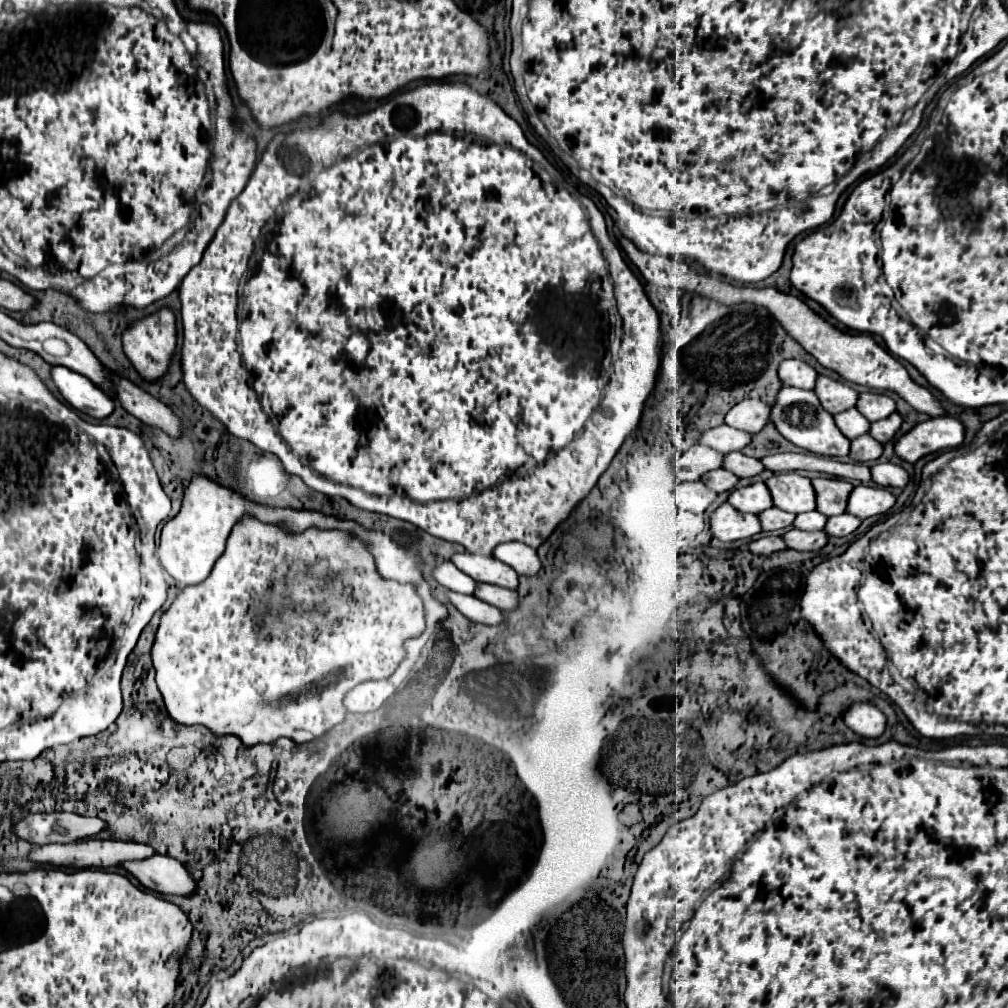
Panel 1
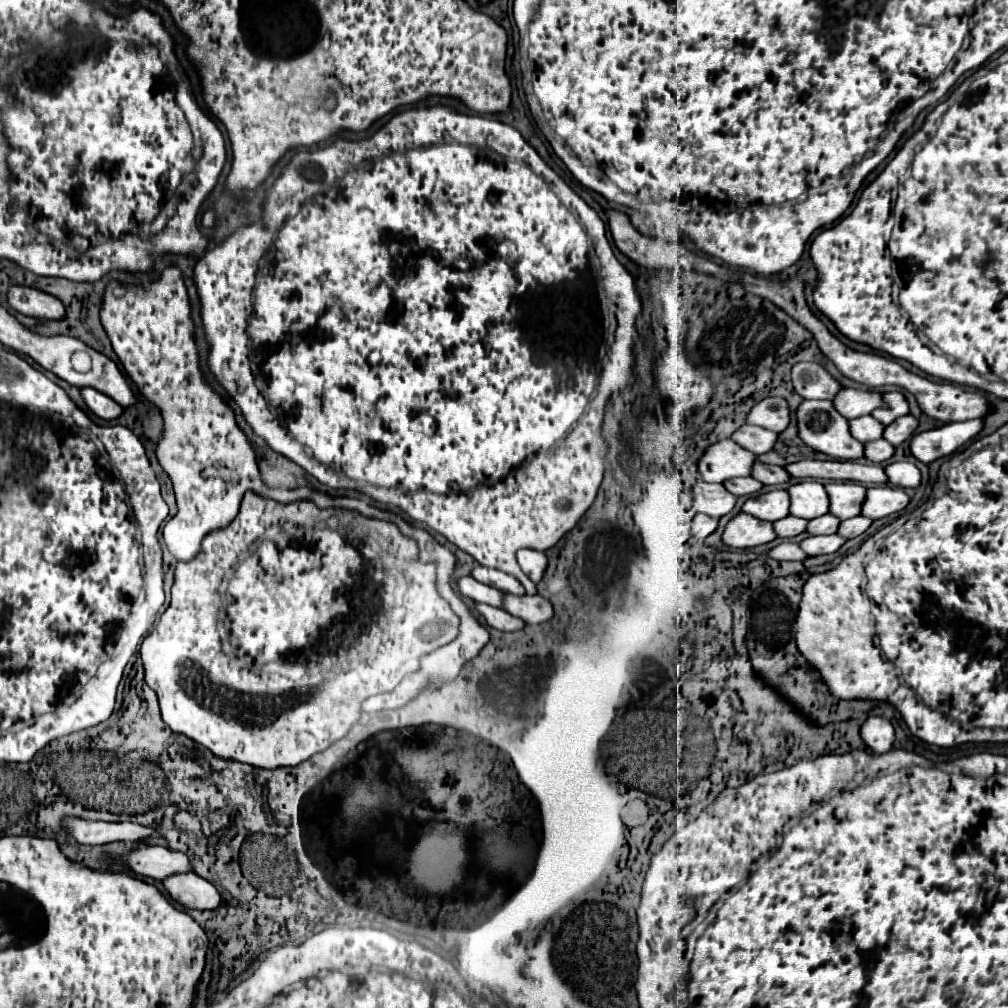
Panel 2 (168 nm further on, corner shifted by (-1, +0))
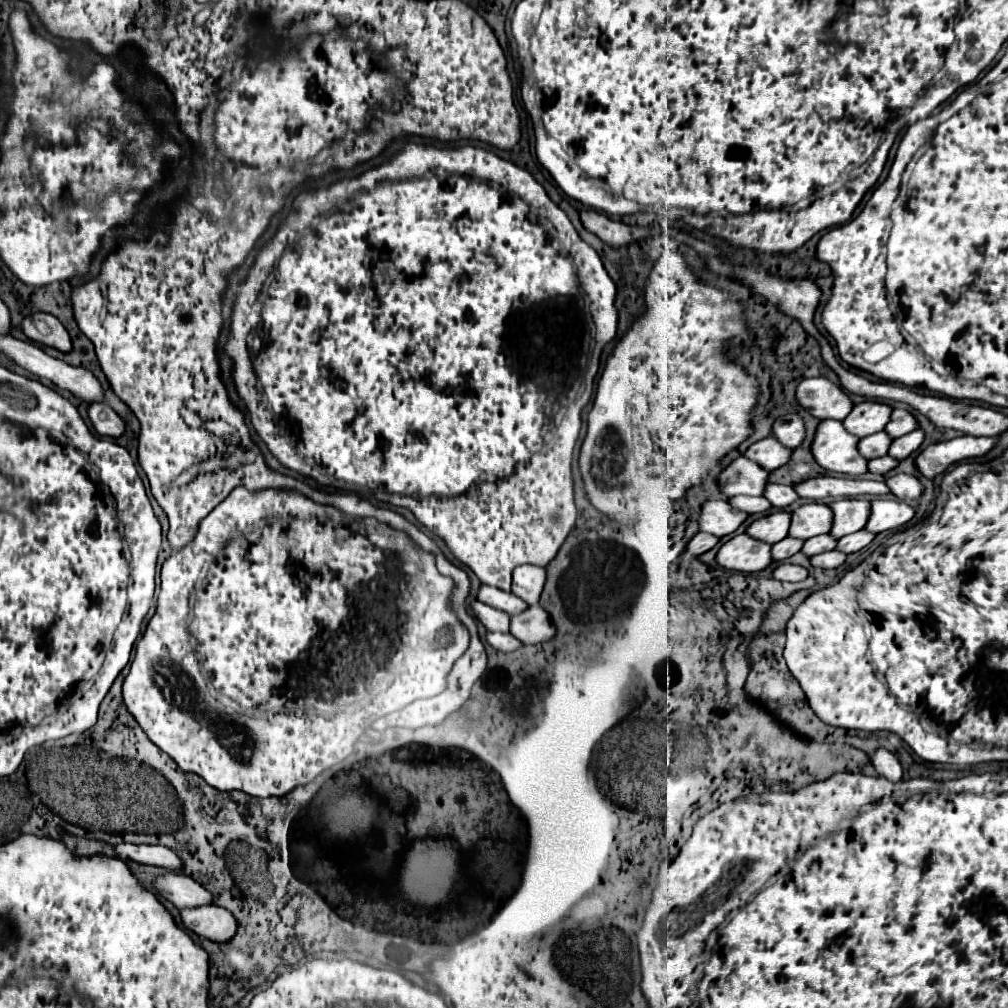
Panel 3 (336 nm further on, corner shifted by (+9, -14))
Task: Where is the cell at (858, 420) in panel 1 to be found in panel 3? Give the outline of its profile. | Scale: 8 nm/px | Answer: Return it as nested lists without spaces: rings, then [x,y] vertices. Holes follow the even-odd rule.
[[[885,431],[873,433],[873,435],[863,437],[863,439],[859,441],[859,453],[861,453],[865,459],[883,457],[883,455],[887,455],[891,441],[893,441],[893,437],[889,437]]]

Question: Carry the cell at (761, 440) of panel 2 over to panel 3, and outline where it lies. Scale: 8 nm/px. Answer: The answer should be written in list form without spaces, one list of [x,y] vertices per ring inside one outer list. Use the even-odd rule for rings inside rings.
[[[767,437],[759,443],[753,443],[747,449],[745,457],[749,457],[751,461],[759,463],[761,467],[773,471],[773,469],[779,469],[791,461],[791,449],[783,447],[775,437]]]

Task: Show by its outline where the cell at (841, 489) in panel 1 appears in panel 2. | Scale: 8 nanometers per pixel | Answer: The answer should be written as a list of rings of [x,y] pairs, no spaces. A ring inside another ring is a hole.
[[[833,481],[825,485],[825,491],[829,495],[829,511],[837,517],[837,519],[851,519],[857,517],[861,513],[861,503],[865,499],[865,485],[859,483],[841,483],[841,481]]]

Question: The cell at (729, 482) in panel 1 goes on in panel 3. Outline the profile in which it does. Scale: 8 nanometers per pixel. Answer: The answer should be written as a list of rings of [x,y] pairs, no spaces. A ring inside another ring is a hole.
[[[731,497],[729,503],[739,509],[739,511],[745,511],[745,513],[765,513],[769,511],[773,505],[765,499],[765,497]]]

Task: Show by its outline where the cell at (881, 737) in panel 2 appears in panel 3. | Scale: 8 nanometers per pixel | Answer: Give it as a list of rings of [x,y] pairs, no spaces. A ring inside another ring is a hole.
[[[877,749],[873,755],[871,755],[871,763],[873,767],[877,769],[877,773],[885,779],[889,779],[891,783],[897,783],[901,781],[903,777],[903,769],[901,769],[901,763],[897,761],[897,757],[887,751],[887,749]]]

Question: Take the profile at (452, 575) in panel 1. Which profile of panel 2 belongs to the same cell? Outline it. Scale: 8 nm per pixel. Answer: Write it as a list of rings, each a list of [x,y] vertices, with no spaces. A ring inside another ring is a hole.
[[[461,577],[457,581],[457,587],[459,587],[459,593],[463,597],[469,597],[469,599],[473,599],[477,603],[487,603],[487,605],[493,605],[493,607],[501,607],[503,593],[499,589],[495,589],[495,587],[479,583],[473,577]]]

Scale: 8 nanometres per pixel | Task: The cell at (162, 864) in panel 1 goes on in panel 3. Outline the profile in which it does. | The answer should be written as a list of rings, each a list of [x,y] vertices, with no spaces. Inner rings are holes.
[[[205,905],[195,909],[183,909],[181,911],[183,923],[193,933],[215,941],[215,943],[227,943],[237,933],[237,919],[231,911],[225,911],[217,905]]]

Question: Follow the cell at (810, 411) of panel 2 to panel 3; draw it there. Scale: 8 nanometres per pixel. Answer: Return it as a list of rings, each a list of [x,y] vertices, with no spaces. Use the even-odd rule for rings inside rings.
[[[827,419],[821,421],[811,449],[817,463],[827,471],[843,475],[865,475],[869,471],[867,459],[859,455],[857,443],[859,437],[847,433],[841,421]]]

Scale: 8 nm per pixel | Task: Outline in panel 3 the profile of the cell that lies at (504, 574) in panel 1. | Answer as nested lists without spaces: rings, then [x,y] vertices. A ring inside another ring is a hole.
[[[481,585],[477,599],[479,599],[481,603],[487,603],[487,605],[491,605],[491,607],[495,607],[495,609],[501,609],[501,611],[505,611],[505,613],[509,613],[509,615],[517,615],[517,613],[521,613],[521,611],[525,611],[525,609],[529,607],[529,605],[527,605],[523,599],[519,599],[517,595],[507,593],[507,591],[501,591],[501,589],[497,589],[497,587],[489,587],[489,585]]]

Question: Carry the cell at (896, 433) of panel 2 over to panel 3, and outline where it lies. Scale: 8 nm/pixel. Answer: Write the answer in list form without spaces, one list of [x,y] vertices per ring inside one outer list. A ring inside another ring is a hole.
[[[917,429],[917,431],[913,431],[913,433],[907,433],[907,435],[903,435],[903,437],[899,437],[899,439],[895,439],[893,443],[891,443],[891,447],[889,447],[889,455],[891,457],[895,457],[895,459],[907,459],[913,451],[917,451],[919,449],[919,445],[925,441],[925,431],[921,431],[921,429]]]

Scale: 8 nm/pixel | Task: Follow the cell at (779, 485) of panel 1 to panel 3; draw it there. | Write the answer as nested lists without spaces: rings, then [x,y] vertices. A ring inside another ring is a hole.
[[[807,503],[793,511],[789,535],[795,539],[811,539],[829,533],[833,525],[833,511],[825,503]]]

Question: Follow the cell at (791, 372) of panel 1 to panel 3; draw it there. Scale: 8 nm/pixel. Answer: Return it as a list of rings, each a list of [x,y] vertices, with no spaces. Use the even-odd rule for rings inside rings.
[[[825,377],[803,379],[797,385],[797,401],[817,419],[837,419],[843,421],[853,409],[849,395]]]

